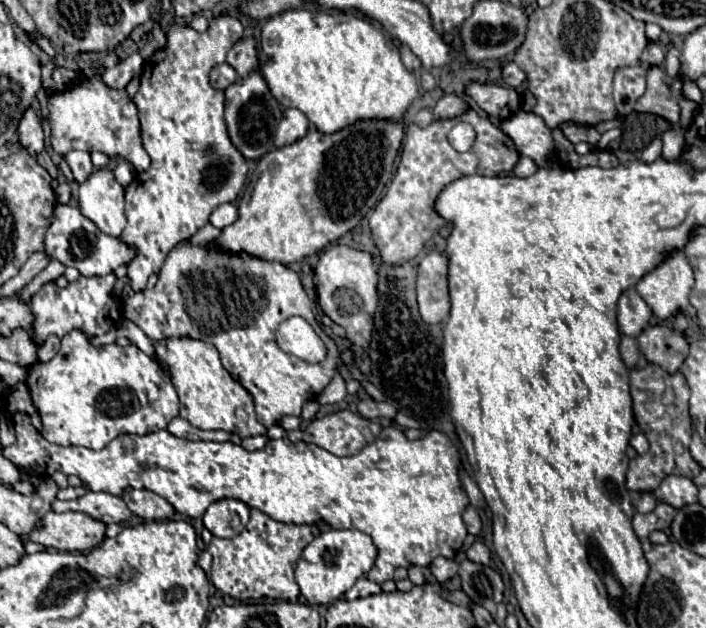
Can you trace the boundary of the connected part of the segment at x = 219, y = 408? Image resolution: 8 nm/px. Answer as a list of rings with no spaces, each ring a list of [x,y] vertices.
[[[164,339],[154,345],[156,361],[160,361],[172,379],[172,385],[180,397],[180,417],[190,421],[198,429],[222,429],[236,433],[242,439],[264,435],[266,427],[258,423],[254,413],[252,395],[222,367],[220,355],[214,345],[196,339]]]

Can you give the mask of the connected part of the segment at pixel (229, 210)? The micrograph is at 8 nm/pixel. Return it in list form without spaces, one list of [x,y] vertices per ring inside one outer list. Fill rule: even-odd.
[[[224,203],[224,205],[220,205],[220,207],[210,215],[209,222],[214,225],[214,227],[218,227],[218,229],[224,229],[224,227],[232,225],[236,219],[238,219],[238,209],[236,209],[236,205]]]

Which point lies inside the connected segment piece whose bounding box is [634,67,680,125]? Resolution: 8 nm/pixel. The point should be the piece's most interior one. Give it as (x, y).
(658, 99)

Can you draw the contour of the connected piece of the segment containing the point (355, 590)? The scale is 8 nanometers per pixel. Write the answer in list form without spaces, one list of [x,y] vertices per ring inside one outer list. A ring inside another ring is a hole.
[[[360,577],[360,579],[354,583],[354,587],[346,593],[346,599],[358,599],[358,597],[368,597],[368,595],[376,595],[376,593],[382,593],[380,585],[368,581],[366,577]]]

